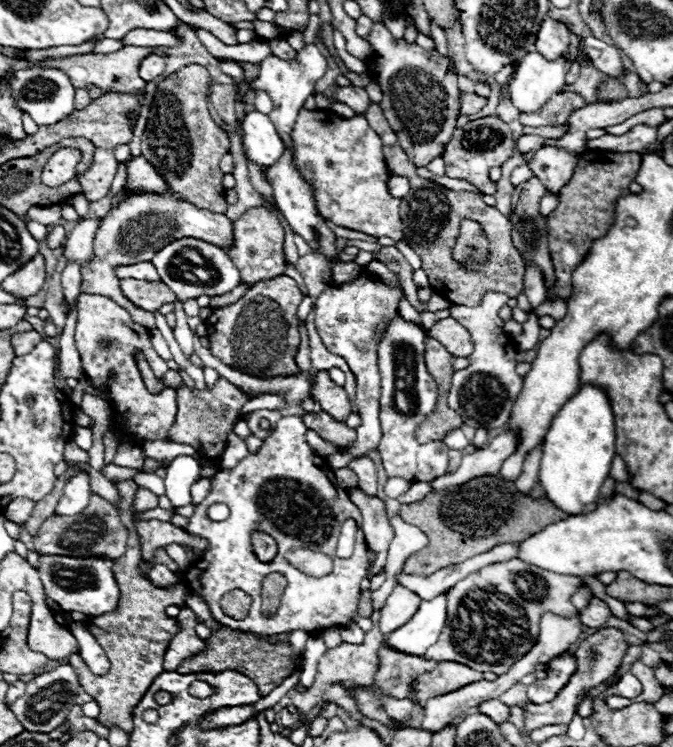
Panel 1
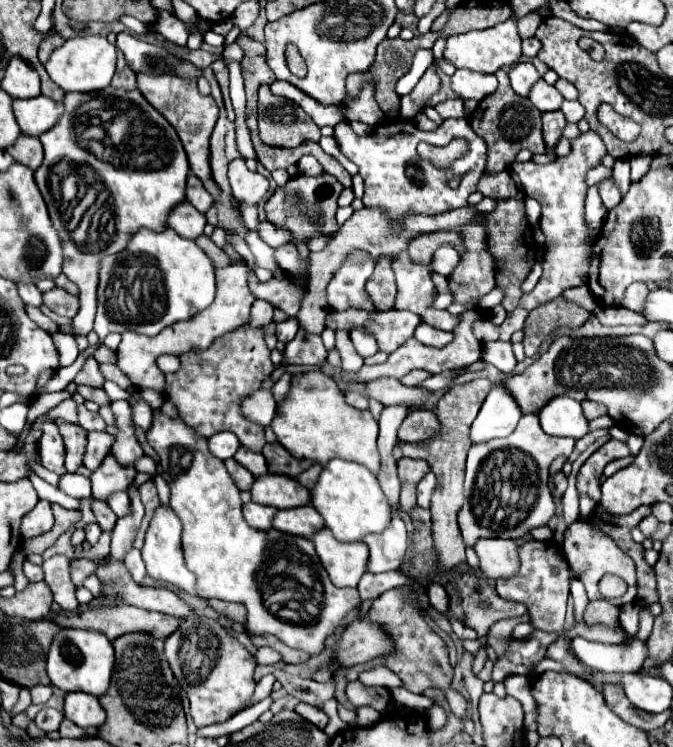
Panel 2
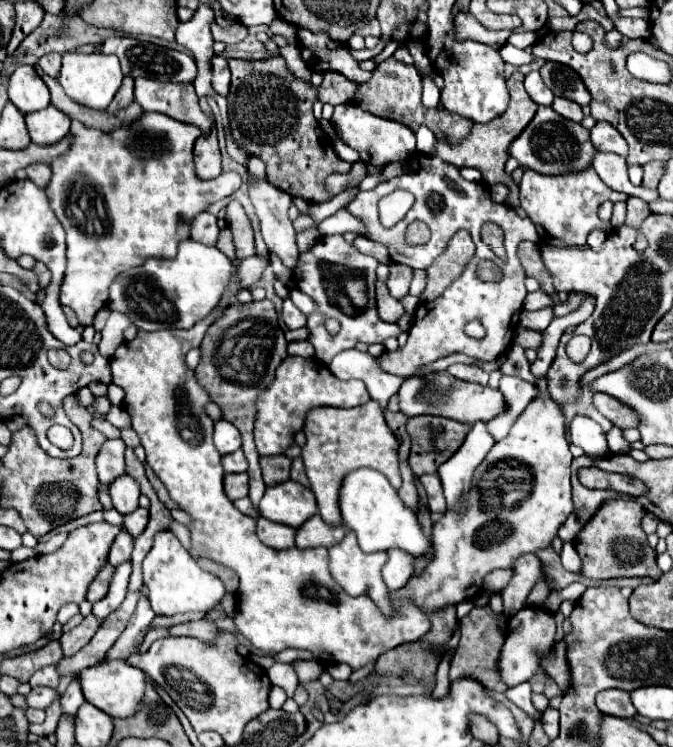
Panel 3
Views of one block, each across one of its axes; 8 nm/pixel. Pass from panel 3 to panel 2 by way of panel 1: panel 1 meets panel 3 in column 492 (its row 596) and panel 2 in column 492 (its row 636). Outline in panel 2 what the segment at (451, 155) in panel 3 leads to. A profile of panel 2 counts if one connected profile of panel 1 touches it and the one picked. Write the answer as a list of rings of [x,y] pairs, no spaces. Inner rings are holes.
[[[498,70],[496,78],[500,82],[496,94],[490,94],[488,98],[484,98],[468,118],[472,130],[480,138],[484,138],[484,142],[488,146],[486,172],[492,172],[492,174],[510,168],[516,154],[524,148],[532,150],[534,154],[546,152],[546,144],[544,144],[542,130],[540,130],[540,116],[542,116],[540,110],[536,110],[536,106],[532,106],[532,102],[528,102],[528,98],[512,92],[512,86],[508,82],[508,74],[504,70]]]

